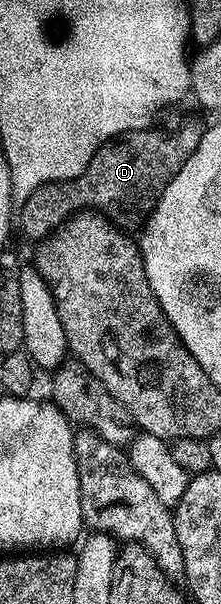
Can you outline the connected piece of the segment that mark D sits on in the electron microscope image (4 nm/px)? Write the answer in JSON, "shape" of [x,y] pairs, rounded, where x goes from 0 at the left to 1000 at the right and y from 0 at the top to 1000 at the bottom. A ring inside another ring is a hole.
{"shape":[[[846,197],[814,217],[774,217],[760,224],[701,215],[584,217],[498,237],[471,237],[421,267],[403,267],[385,286],[290,303],[208,303],[127,323],[77,349],[81,381],[90,376],[131,394],[190,399],[299,363],[385,348],[480,356],[543,379],[643,377],[765,300],[783,300],[819,273],[873,260],[873,247],[910,240],[928,204],[900,197]]]}

